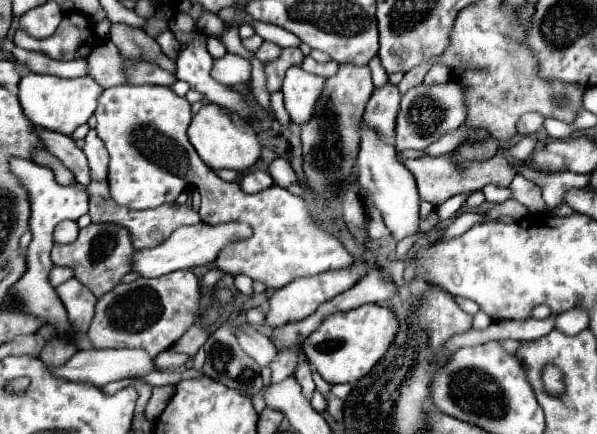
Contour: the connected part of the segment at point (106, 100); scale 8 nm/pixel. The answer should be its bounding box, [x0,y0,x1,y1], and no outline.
[97,86,355,288]

